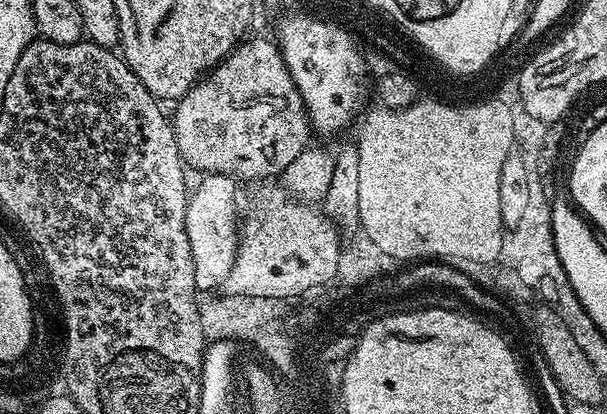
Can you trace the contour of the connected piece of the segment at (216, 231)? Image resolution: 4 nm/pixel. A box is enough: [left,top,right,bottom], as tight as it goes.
[187,174,239,291]

